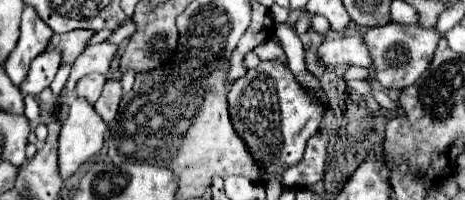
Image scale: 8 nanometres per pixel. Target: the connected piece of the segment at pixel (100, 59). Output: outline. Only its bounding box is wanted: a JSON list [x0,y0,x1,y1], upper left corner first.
[59,42,117,106]

